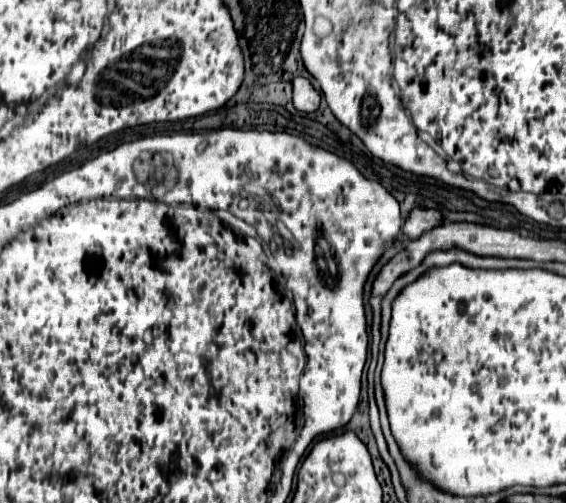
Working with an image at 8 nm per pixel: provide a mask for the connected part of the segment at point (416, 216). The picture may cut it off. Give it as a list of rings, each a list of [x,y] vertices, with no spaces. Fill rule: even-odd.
[[[414,207],[408,217],[404,219],[402,223],[402,237],[414,241],[418,237],[422,237],[422,233],[426,231],[432,231],[440,225],[444,225],[444,213],[440,209],[420,209],[420,207]]]

